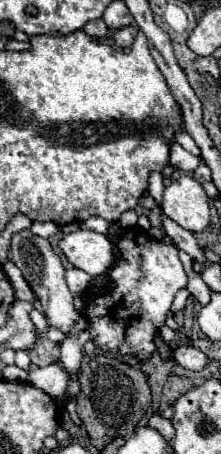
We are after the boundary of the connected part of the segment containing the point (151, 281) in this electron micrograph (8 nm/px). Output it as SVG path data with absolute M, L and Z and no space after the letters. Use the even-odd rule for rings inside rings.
M140 227L126 231L126 237L120 239L118 251L120 257L110 269L112 291L108 295L90 297L86 305L88 329L76 337L68 337L62 343L60 363L72 375L79 372L83 357L84 343L94 341L98 347L120 353L134 353L140 359L148 359L156 349L154 337L158 335L160 325L170 317L170 305L174 295L186 287L186 273L178 259L178 251L170 245L170 237L160 241L150 239Z

